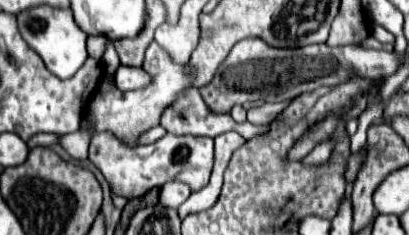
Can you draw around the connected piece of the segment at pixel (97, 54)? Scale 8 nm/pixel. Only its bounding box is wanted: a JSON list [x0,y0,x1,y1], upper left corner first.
[86,35,107,60]

